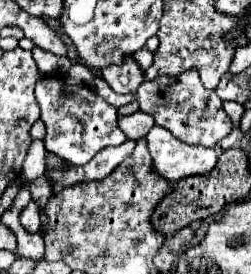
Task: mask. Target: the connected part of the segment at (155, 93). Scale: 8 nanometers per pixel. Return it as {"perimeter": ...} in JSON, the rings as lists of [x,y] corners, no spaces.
{"perimeter":[[[188,69],[180,75],[160,75],[156,79],[148,79],[140,85],[136,99],[140,103],[140,111],[154,117],[156,125],[166,127],[174,137],[184,143],[214,147],[222,137],[232,131],[230,117],[222,109],[222,99],[216,91],[208,91],[196,69]]]}

